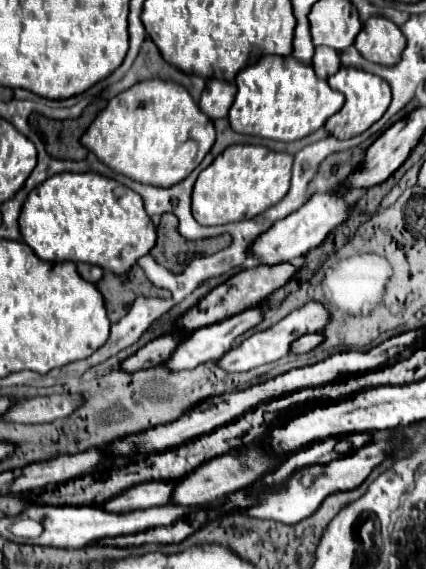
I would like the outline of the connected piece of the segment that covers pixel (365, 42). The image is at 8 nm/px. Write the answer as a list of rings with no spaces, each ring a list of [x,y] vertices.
[[[370,17],[356,37],[354,47],[372,63],[396,65],[406,49],[406,37],[390,19]]]

